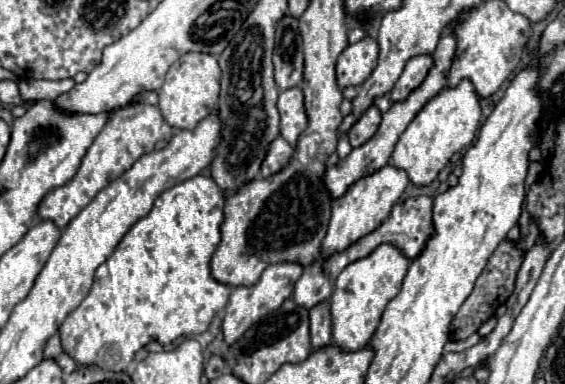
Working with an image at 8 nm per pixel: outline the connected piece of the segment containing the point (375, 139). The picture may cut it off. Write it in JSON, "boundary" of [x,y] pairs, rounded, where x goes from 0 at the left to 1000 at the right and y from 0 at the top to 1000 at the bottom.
{"boundary":[[[800,83],[782,89],[782,99],[779,99],[772,130],[765,135],[768,167],[765,167],[765,177],[761,177],[754,208],[750,208],[740,229],[733,229],[733,240],[726,240],[726,250],[719,250],[719,260],[712,260],[712,266],[704,266],[704,271],[694,271],[690,286],[676,297],[676,318],[673,318],[669,344],[665,344],[648,375],[641,375],[641,380],[634,380],[634,385],[623,385],[623,396],[619,396],[609,417],[602,417],[595,432],[588,432],[588,438],[577,443],[577,453],[573,453],[573,479],[577,479],[581,500],[588,505],[588,516],[602,516],[602,510],[616,495],[619,479],[627,479],[627,474],[637,469],[641,458],[651,458],[651,453],[658,453],[658,448],[665,448],[665,443],[673,443],[676,432],[687,427],[687,417],[690,417],[690,406],[694,406],[694,391],[697,391],[697,380],[701,380],[708,349],[719,339],[719,328],[729,318],[729,307],[747,286],[747,276],[750,276],[761,255],[768,255],[768,250],[789,224],[789,198],[793,198],[793,188],[796,188],[796,172],[800,172],[800,156],[804,156],[804,135],[807,135],[807,94],[804,94]]]}

